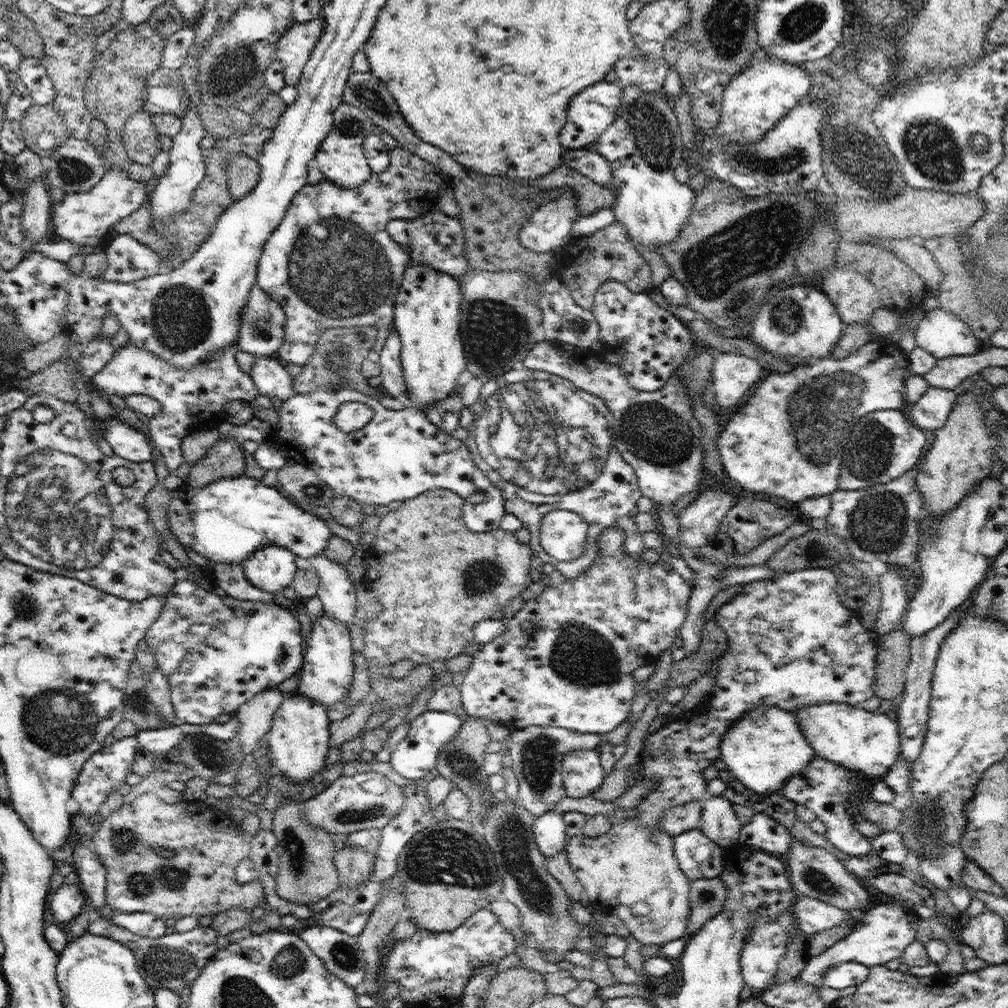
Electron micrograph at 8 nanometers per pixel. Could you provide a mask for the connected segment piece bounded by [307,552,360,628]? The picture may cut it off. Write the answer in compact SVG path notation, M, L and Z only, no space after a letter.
M324 552L308 557L318 578L317 595L323 611L336 617L349 628L349 624L360 624L356 616L356 591L346 571L346 566L326 557Z

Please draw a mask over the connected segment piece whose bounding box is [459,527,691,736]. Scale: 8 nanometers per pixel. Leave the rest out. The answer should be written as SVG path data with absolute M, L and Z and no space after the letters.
M620 528L604 529L598 537L598 559L592 565L588 565L586 571L582 571L575 580L566 580L556 588L547 586L536 598L525 600L524 606L512 617L506 619L506 628L502 630L502 633L490 642L481 644L482 648L472 655L472 663L466 670L462 685L459 686L462 706L464 706L466 714L471 717L484 718L488 723L498 722L511 732L528 726L555 726L575 730L579 733L598 733L603 736L627 720L631 712L634 694L636 694L637 682L634 681L632 672L641 666L656 665L659 662L660 654L664 650L668 650L670 646L674 646L676 634L679 633L679 628L688 614L691 587L688 581L670 567L667 557L664 557L662 561L654 562L654 564L648 564L643 558L632 559L624 551L624 538L624 531Z

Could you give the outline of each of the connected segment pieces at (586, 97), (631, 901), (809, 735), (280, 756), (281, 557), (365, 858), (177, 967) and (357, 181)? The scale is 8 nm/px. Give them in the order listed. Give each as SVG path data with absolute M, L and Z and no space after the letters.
M604 79L590 85L575 96L570 98L568 107L566 107L566 123L560 131L560 142L562 146L568 149L587 148L591 142L600 138L600 135L610 128L614 119L616 119L616 111L620 107L620 98L622 86L618 83L606 82Z
M622 820L596 838L584 833L571 836L565 847L568 863L584 888L584 897L601 912L616 914L636 940L643 944L657 944L660 954L664 943L687 934L691 914L689 892L692 880L679 867L673 846L673 836L665 831L651 826L641 828L638 822Z
M842 702L802 705L794 712L798 726L815 755L861 772L867 778L882 778L900 758L900 734L895 718Z
M297 691L284 695L278 710L274 713L270 732L268 732L269 760L278 772L296 784L304 784L311 777L324 770L326 757L330 752L330 723L328 708L306 698Z
M270 543L244 559L244 575L250 584L275 594L290 586L296 574L296 554Z
M351 846L336 850L334 865L342 885L358 887L370 879L375 862L376 857L372 852Z
M95 910L88 912L88 914L88 932L110 937L133 950L142 978L154 989L167 988L179 992L187 985L192 986L192 982L202 972L202 967L218 949L216 946L217 932L210 926L207 928L198 926L186 933L172 932L162 937L150 938L117 926L108 918L101 918Z
M342 102L336 107L332 129L318 147L314 158L318 169L326 179L346 188L360 186L368 180L372 172L364 154L363 142L369 134L375 132L374 126L375 124L370 120L370 117L352 104Z

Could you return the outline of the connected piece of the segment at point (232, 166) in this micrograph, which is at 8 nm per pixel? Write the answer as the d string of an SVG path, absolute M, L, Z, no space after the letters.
M241 152L228 162L228 191L233 200L246 196L260 181L260 164Z

